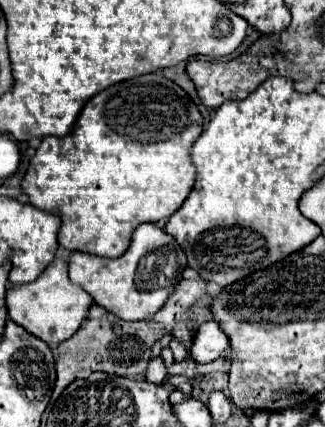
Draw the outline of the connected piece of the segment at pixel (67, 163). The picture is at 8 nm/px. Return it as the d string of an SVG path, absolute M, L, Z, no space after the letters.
M145 74L139 78L131 78L119 84L109 86L107 90L99 92L97 96L93 96L81 110L71 134L67 138L55 138L55 136L45 136L41 142L41 148L37 148L35 156L29 162L27 174L21 182L23 192L29 196L29 202L45 212L51 212L55 216L61 218L61 230L59 230L59 244L71 252L87 252L87 254L95 254L95 256L103 256L103 258L117 258L121 256L131 242L131 234L133 230L143 224L143 222L157 222L161 218L169 218L175 210L179 210L179 206L185 202L185 198L189 196L193 184L195 184L195 164L191 160L191 146L193 142L201 136L203 132L203 116L197 110L197 104L189 98L189 94L177 86L175 82L167 80L165 76L159 74Z

